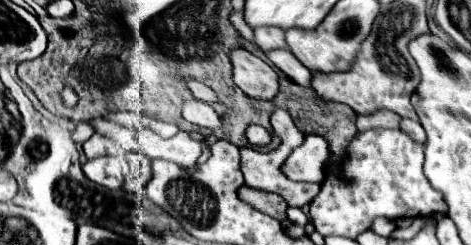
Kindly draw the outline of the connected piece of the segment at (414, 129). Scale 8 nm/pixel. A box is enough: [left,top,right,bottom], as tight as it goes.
[400,118,426,142]

